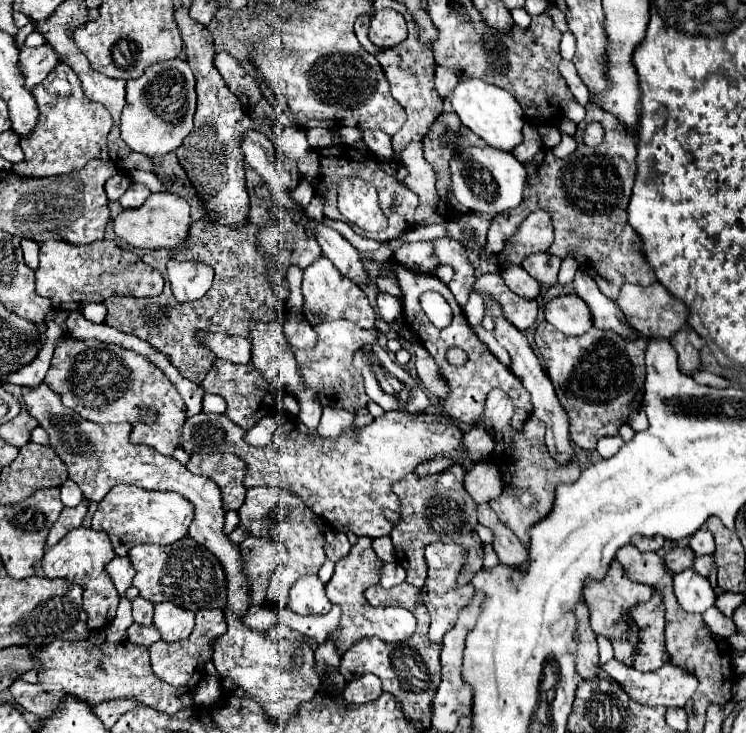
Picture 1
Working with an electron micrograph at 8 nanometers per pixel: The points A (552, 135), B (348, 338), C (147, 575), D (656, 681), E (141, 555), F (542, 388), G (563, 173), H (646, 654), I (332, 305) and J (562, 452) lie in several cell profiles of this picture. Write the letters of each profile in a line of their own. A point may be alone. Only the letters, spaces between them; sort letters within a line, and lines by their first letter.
A
B
C E
D
F J
G
H
I

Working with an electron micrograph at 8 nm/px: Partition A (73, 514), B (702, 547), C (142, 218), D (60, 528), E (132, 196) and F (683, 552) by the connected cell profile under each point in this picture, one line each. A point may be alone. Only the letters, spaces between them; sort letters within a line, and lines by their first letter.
A D
B
C
E
F

